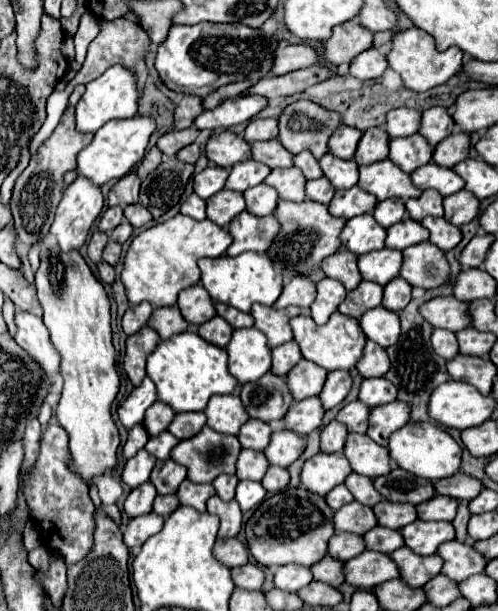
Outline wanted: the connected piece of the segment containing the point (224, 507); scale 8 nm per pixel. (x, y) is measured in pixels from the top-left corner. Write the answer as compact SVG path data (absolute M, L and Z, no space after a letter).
M213 496L207 500L207 512L219 516L219 520L221 520L221 528L217 534L219 538L233 538L239 534L243 514L241 514L241 508L235 500L223 502L217 496Z

